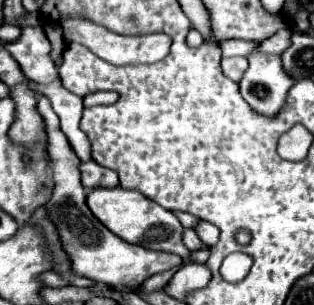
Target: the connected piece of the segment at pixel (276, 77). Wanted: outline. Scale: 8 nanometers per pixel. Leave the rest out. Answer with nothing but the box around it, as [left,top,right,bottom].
[222,40,294,114]

